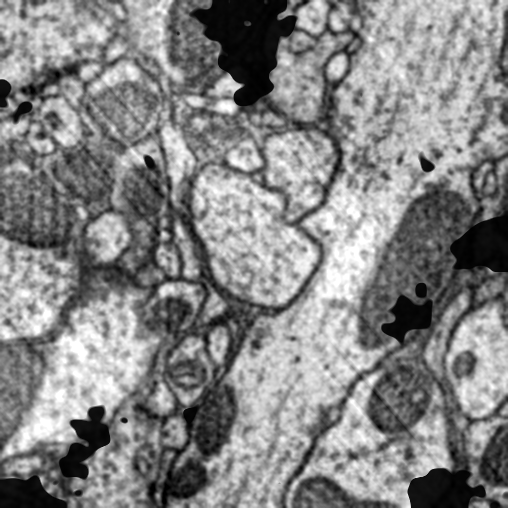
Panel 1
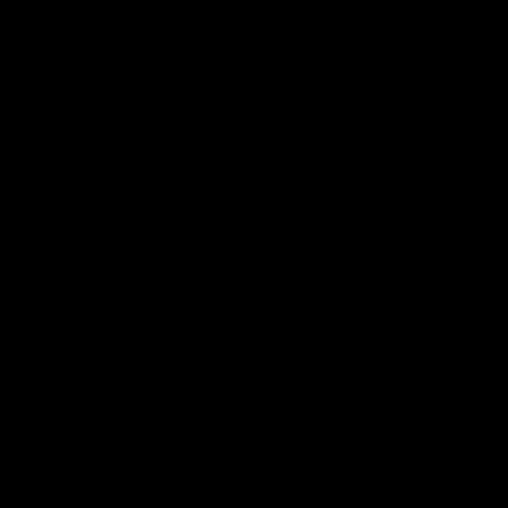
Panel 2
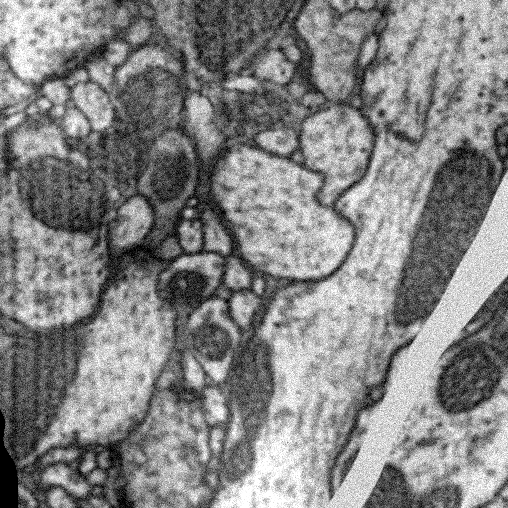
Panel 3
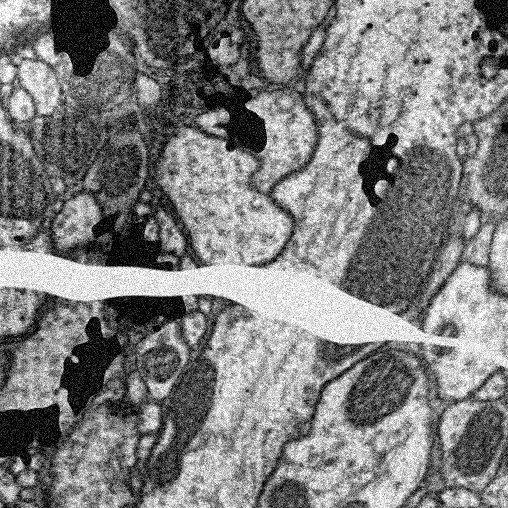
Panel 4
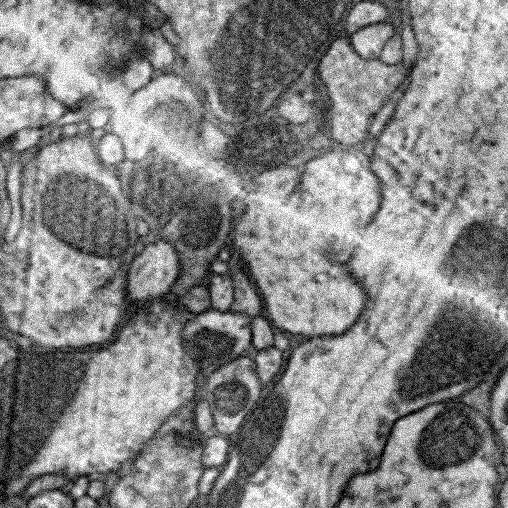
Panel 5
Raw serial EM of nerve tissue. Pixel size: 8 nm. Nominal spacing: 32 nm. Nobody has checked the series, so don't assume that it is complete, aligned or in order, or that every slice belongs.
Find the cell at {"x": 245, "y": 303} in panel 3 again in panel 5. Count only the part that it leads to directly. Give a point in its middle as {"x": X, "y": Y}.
{"x": 269, "y": 361}

